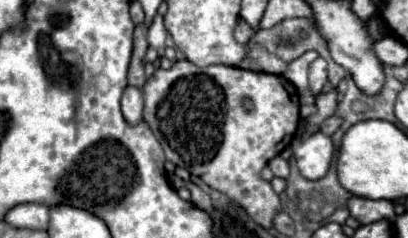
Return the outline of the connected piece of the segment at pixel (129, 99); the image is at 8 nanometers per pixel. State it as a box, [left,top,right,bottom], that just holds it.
[122,85,144,125]

